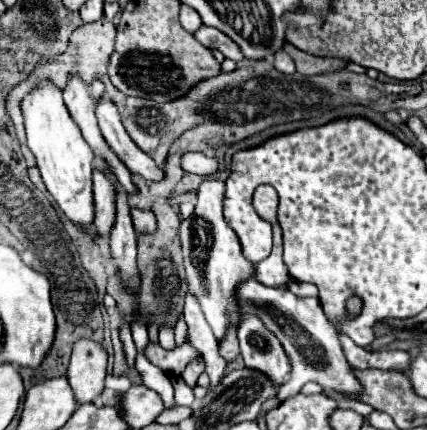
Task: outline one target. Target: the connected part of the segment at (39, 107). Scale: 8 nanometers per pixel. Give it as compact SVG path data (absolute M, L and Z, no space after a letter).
M42 83L36 91L32 91L22 101L26 133L28 133L28 147L36 157L38 169L42 173L42 181L48 193L54 197L62 213L82 231L88 233L92 239L98 237L94 229L94 199L92 199L92 161L94 153L84 141L78 125L72 121L64 101L62 91L56 89L52 83Z

